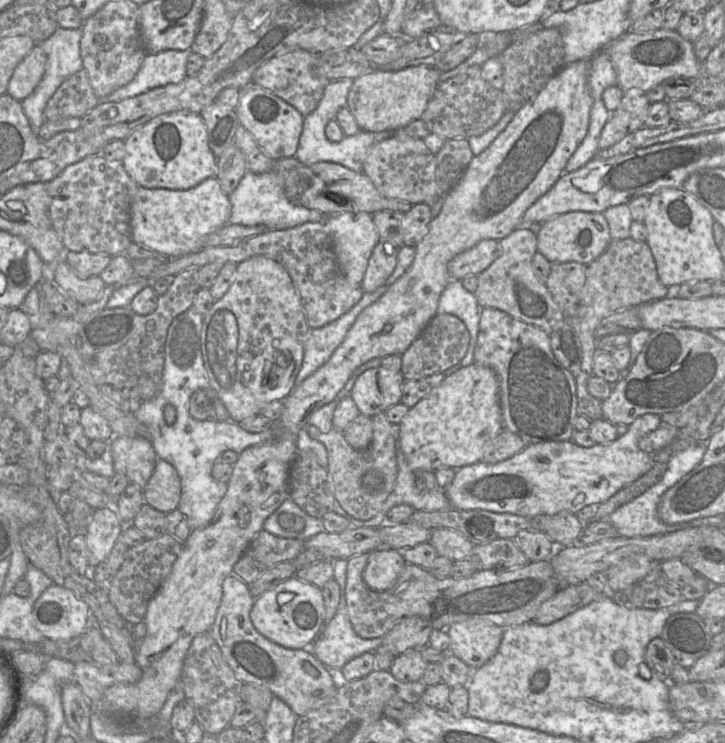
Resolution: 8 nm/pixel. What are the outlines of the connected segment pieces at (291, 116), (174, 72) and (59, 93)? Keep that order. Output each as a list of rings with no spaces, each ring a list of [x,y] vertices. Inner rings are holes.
[[[252,83],[245,88],[235,111],[240,125],[248,130],[268,157],[278,161],[295,156],[303,129],[304,116],[293,106],[271,91]]]
[[[189,49],[148,54],[134,79],[115,90],[101,102],[123,101],[155,88],[183,81],[187,77],[186,66],[191,53]]]
[[[83,68],[67,78],[50,98],[44,110],[45,122],[82,118],[99,103]]]

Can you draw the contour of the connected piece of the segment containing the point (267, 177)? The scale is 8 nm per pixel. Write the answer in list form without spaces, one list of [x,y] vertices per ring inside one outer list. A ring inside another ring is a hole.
[[[247,171],[236,189],[229,195],[231,203],[231,215],[228,224],[241,225],[241,226],[265,226],[270,230],[285,230],[300,226],[308,222],[324,222],[325,216],[323,213],[308,209],[302,206],[291,204],[285,195],[284,184],[285,178],[288,173],[269,171],[263,174],[256,174]]]

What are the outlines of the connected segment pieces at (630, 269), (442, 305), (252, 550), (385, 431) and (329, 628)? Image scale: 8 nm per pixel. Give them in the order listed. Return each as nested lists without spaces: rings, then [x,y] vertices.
[[[630,237],[612,240],[598,258],[586,265],[585,276],[577,316],[565,317],[565,322],[575,331],[581,347],[581,373],[576,377],[577,412],[578,415],[594,421],[603,419],[603,400],[593,397],[586,389],[597,350],[594,329],[603,318],[614,312],[667,297],[668,288],[658,279],[656,264],[648,244]]]
[[[450,279],[440,295],[437,313],[452,314],[462,320],[468,329],[470,340],[464,357],[458,364],[442,372],[445,376],[474,363],[474,350],[479,332],[480,311],[481,308],[474,293],[467,291],[463,287],[461,280]]]
[[[261,530],[234,565],[233,574],[248,585],[270,567],[292,561],[303,551],[304,541],[277,537]]]
[[[384,413],[373,417],[373,438],[371,444],[364,450],[352,448],[345,440],[344,433],[333,428],[327,434],[320,434],[317,441],[321,442],[327,451],[327,471],[334,486],[334,496],[340,506],[351,516],[359,520],[369,520],[381,511],[381,507],[393,491],[397,475],[397,424],[391,424]]]
[[[331,559],[330,561],[333,566],[333,578],[340,587],[340,601],[332,620],[323,627],[319,636],[308,648],[326,667],[334,671],[340,671],[350,660],[367,652],[375,652],[381,646],[383,639],[365,639],[355,633],[349,619],[345,598],[347,559]]]

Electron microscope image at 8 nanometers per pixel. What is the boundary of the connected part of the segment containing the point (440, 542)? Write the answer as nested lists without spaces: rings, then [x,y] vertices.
[[[447,528],[432,529],[428,542],[436,549],[439,556],[452,561],[466,560],[474,547],[460,532]]]

